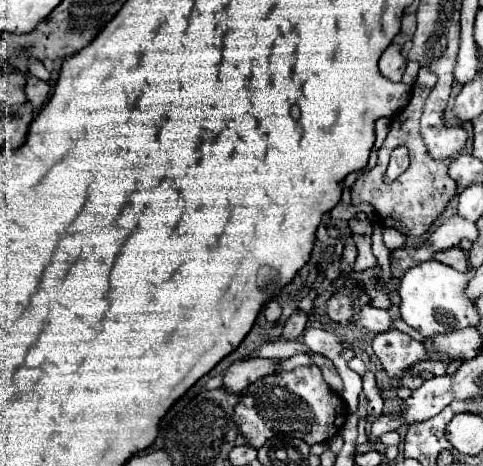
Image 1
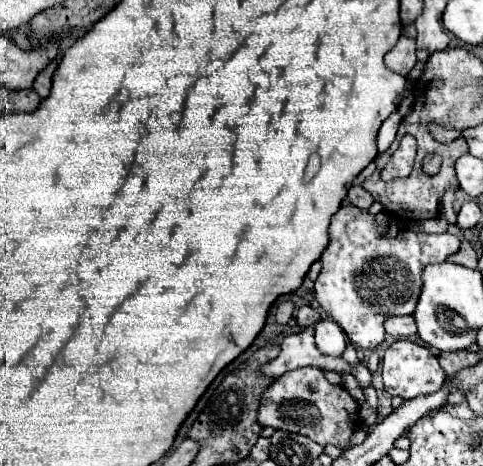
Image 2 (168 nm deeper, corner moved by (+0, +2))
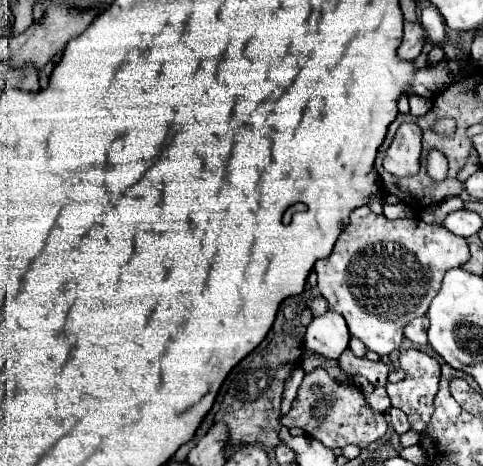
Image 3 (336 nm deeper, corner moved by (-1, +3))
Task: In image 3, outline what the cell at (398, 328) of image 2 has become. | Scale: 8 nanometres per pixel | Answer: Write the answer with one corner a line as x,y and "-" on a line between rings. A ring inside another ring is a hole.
426,316
414,318
414,320
410,320
410,322
404,326
404,336
406,336
408,340
424,346
424,344
428,344
428,340
426,340
426,326
428,326
428,318
426,318

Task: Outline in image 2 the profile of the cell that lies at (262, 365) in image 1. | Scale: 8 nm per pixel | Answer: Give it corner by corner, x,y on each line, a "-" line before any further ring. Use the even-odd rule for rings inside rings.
315,325
305,327
301,333
293,333
287,335
281,343
281,353
277,359
273,359
271,363
267,363
261,371
263,375
273,375
273,377
281,377
287,371
305,367
305,365
315,365
323,371
337,371
337,373
351,373
360,385
368,386
371,383
371,373
365,367
365,363
357,363
351,365
347,363
343,357
329,357
323,355
314,341

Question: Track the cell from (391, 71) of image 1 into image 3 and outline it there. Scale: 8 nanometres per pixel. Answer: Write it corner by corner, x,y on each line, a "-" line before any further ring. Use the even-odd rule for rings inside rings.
404,22
404,40
396,52
402,60
412,62
416,56
420,56
424,42
426,42
426,36
422,26
418,22

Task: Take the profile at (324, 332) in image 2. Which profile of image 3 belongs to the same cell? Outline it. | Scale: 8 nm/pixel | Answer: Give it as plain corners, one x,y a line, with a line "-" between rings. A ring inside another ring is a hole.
328,310
324,316
314,318
304,334
304,344
308,350
336,360
348,348
350,332
340,314

